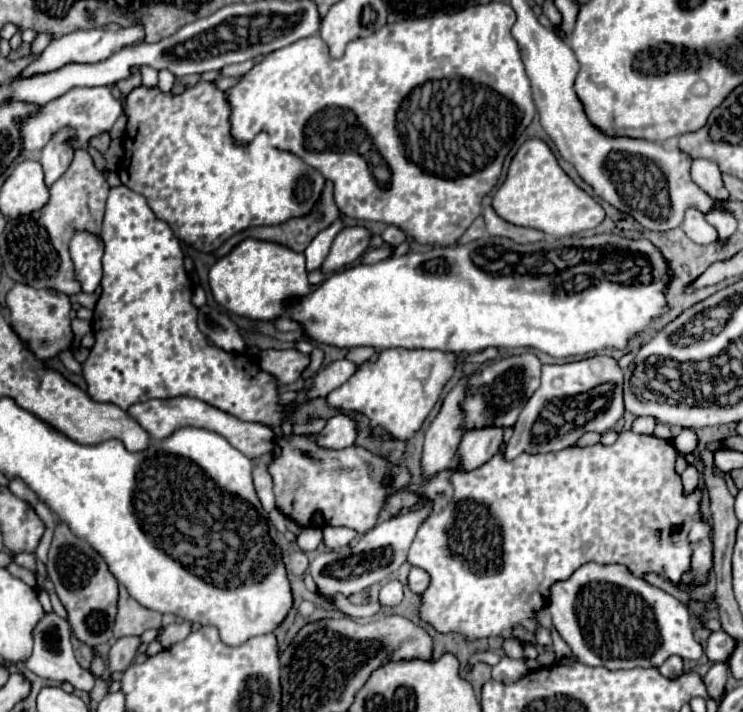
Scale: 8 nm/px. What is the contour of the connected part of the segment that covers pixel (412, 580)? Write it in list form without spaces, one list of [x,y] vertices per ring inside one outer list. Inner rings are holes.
[[[414,567],[410,571],[410,575],[408,575],[408,585],[410,585],[410,589],[414,593],[424,593],[428,589],[428,585],[430,585],[430,575],[424,569]]]

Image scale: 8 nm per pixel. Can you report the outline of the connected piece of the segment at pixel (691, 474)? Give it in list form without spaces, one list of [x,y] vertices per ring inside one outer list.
[[[686,467],[686,471],[680,475],[682,477],[682,487],[684,487],[684,495],[690,495],[696,487],[698,487],[698,479],[700,473],[694,467]]]

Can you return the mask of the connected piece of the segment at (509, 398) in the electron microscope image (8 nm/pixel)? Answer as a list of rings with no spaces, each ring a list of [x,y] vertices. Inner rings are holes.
[[[532,353],[504,357],[498,361],[488,361],[480,371],[470,375],[464,391],[464,401],[460,409],[464,413],[462,431],[480,429],[480,427],[514,427],[520,411],[526,401],[540,385],[540,361]]]

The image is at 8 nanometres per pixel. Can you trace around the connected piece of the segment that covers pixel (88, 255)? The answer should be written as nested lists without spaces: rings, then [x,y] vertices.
[[[76,231],[68,243],[74,263],[74,277],[84,293],[94,293],[102,281],[102,255],[104,243],[90,231]]]

